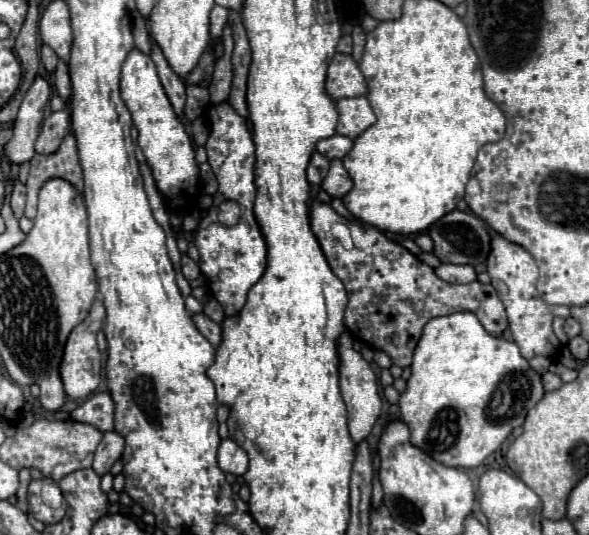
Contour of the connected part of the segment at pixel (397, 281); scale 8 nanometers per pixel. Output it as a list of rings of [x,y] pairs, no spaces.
[[[312,202],[312,230],[318,236],[332,272],[344,282],[344,288],[348,292],[348,308],[344,316],[346,330],[354,338],[360,338],[362,342],[384,350],[396,366],[410,366],[412,352],[422,336],[422,328],[434,316],[470,310],[478,316],[478,320],[482,320],[482,326],[488,332],[494,332],[494,336],[500,336],[506,330],[506,312],[492,284],[480,284],[478,280],[470,284],[448,284],[440,280],[430,266],[418,262],[414,254],[388,240],[376,228],[352,228],[356,230],[354,248],[344,250],[340,240],[336,240],[330,232],[330,226],[338,220],[340,216],[328,204]]]

